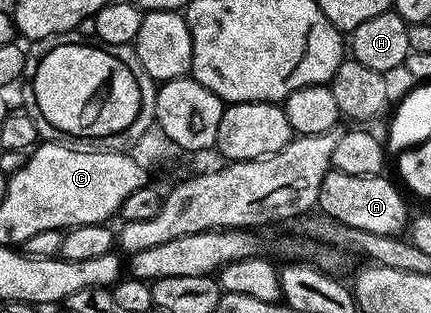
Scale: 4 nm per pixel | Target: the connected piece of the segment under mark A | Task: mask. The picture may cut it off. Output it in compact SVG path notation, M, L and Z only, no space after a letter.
M334 170L327 172L325 182L321 182L318 211L322 215L332 216L345 226L353 226L353 230L369 230L373 234L386 236L400 235L409 224L407 204L403 201L402 194L395 189L396 181L386 180L385 177L383 174L366 176Z

